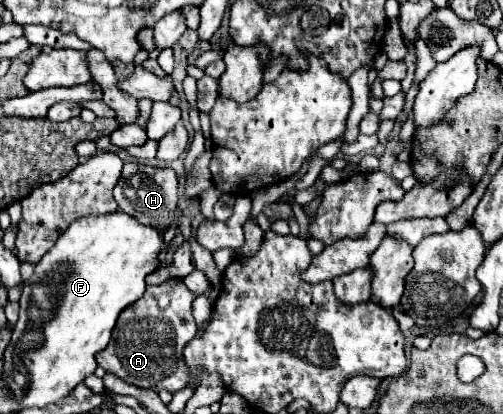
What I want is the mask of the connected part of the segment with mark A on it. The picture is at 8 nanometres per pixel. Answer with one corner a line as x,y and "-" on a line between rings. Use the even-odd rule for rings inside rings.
180,280
148,286
140,300
122,310
110,344
98,354
98,366
140,388
152,388
154,392
182,390
188,382
182,350
196,336
196,322
192,316
194,298
196,296

